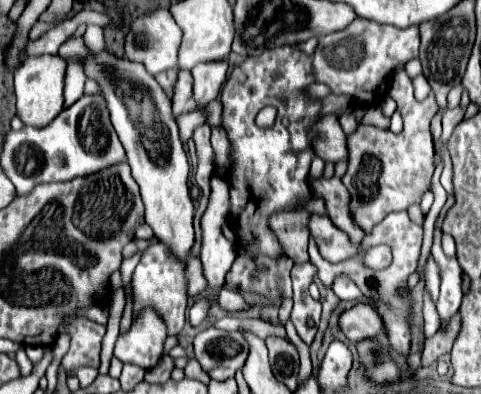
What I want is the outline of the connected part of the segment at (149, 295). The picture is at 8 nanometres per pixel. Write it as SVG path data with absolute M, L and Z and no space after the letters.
M150 244L132 276L132 298L134 298L134 314L144 308L152 306L166 322L168 334L178 334L184 326L184 316L188 308L188 280L186 280L186 260L176 262L170 258L168 246L164 244Z

